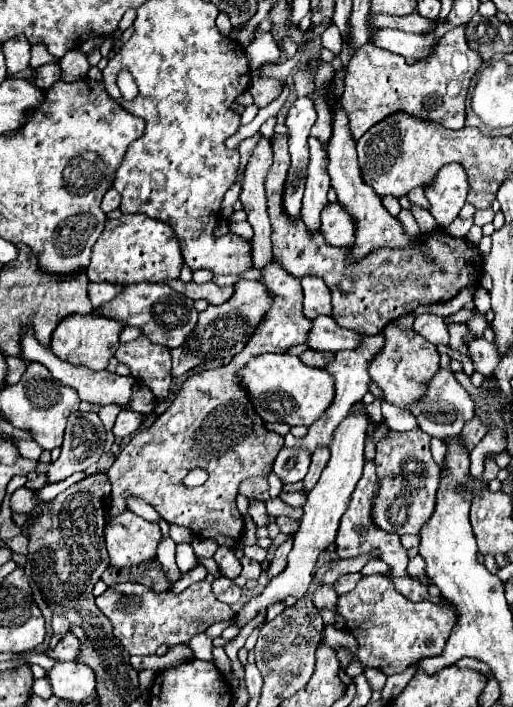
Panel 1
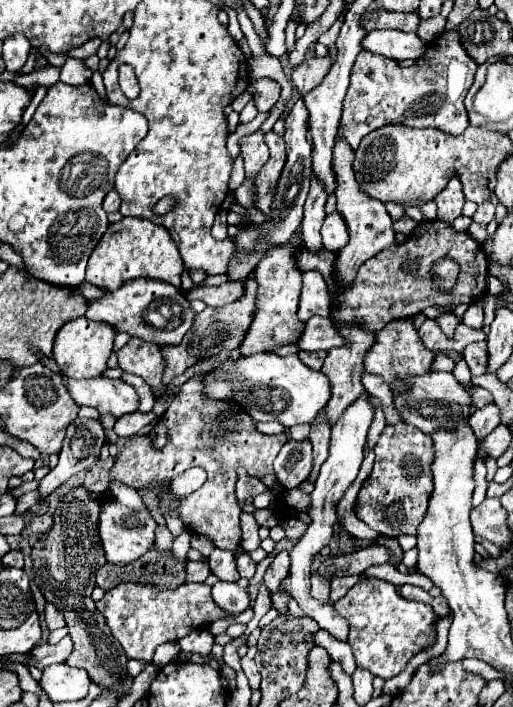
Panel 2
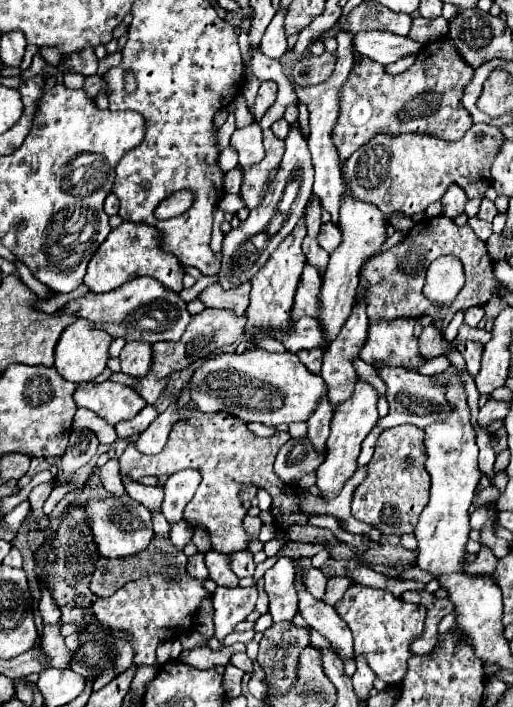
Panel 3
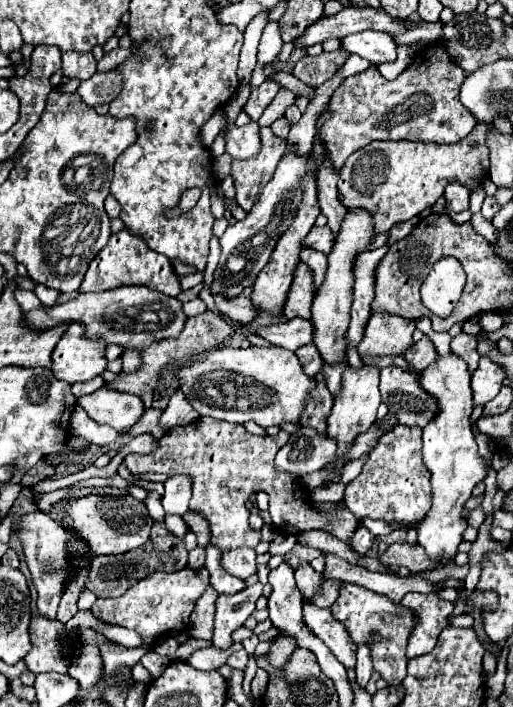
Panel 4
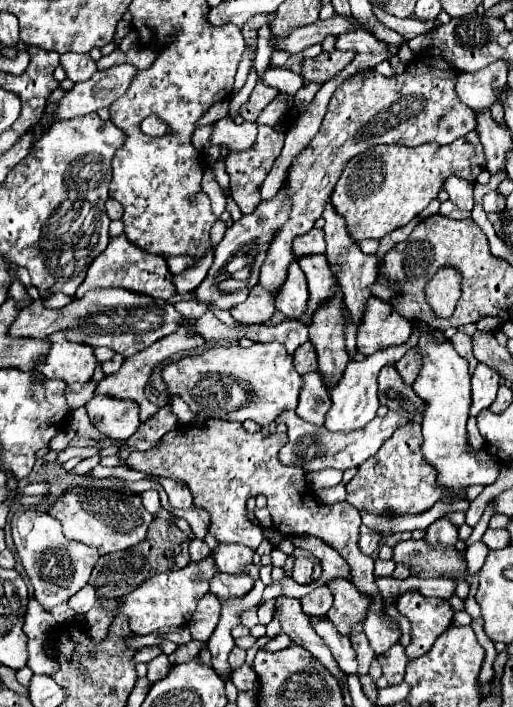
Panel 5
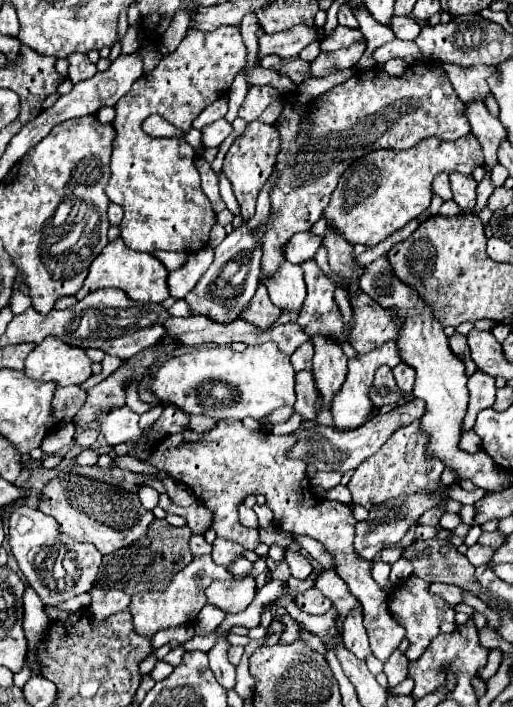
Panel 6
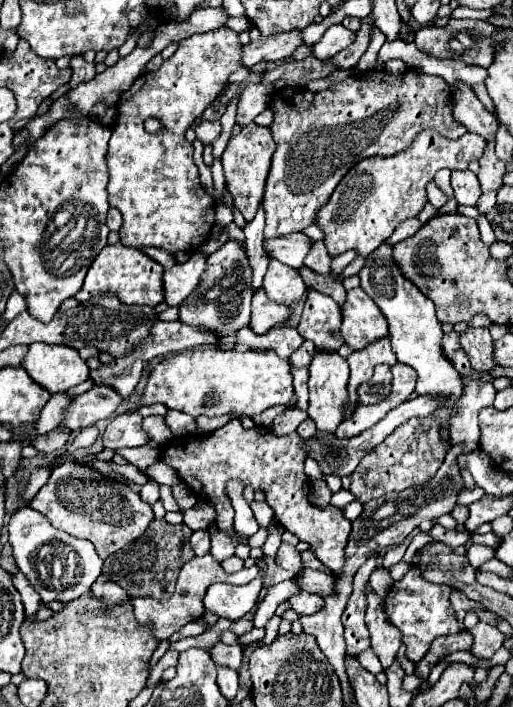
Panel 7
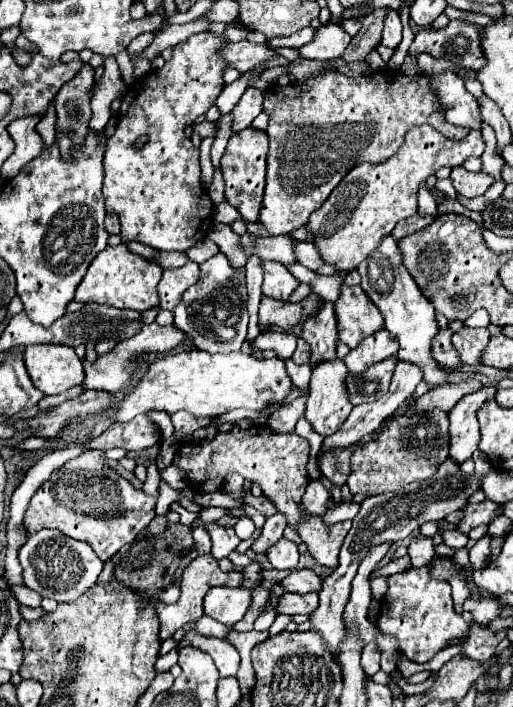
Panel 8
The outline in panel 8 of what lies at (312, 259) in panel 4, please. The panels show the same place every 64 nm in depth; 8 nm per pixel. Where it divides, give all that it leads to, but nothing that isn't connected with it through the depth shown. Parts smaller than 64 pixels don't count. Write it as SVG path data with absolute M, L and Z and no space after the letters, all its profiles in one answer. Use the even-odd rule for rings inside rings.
M324 302L322 308L314 318L308 318L304 324L302 338L310 346L310 368L318 366L320 362L334 360L336 358L336 342L338 342L338 330L336 330L336 318L334 318L334 306L332 302Z

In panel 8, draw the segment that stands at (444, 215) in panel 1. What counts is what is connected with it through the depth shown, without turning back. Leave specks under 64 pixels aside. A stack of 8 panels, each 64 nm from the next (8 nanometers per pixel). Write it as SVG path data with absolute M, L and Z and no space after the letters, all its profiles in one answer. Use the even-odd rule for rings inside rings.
M460 166L452 168L450 180L452 180L456 192L466 196L466 198L482 196L494 184L494 178L490 174L486 174L486 172L468 172Z

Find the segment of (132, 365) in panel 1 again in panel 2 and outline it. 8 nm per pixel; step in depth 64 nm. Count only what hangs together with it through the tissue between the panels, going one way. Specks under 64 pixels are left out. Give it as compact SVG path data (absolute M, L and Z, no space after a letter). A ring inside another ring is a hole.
M130 338L128 344L120 348L116 354L118 364L124 372L144 378L154 388L162 388L164 358L160 354L160 346L144 342L140 338Z

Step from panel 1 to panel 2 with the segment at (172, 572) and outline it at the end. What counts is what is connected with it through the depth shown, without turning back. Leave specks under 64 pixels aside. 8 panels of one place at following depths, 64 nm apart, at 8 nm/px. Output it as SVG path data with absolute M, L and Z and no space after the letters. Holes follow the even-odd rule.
M166 526L156 528L156 544L154 546L160 546L160 550L170 552L172 550L172 540L174 540L174 536Z

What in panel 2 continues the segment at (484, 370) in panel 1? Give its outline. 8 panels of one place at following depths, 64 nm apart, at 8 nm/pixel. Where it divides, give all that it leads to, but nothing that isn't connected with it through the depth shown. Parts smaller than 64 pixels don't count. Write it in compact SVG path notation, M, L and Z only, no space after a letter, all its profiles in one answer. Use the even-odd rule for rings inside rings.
M472 342L462 350L462 356L474 376L484 374L486 366L486 342Z

